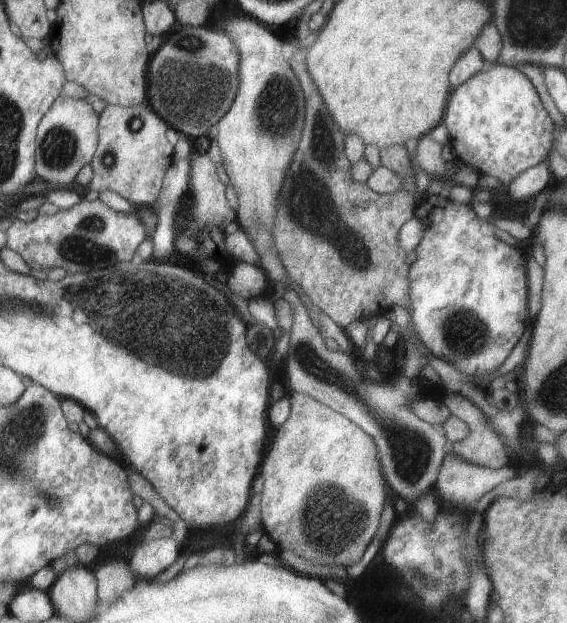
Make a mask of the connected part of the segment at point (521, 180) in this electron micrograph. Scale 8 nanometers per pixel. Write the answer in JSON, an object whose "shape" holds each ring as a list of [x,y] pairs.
{"shape":[[[541,161],[535,167],[529,167],[527,171],[519,173],[509,183],[509,195],[515,201],[533,200],[539,193],[543,192],[551,181],[551,170],[547,167],[547,161]]]}

